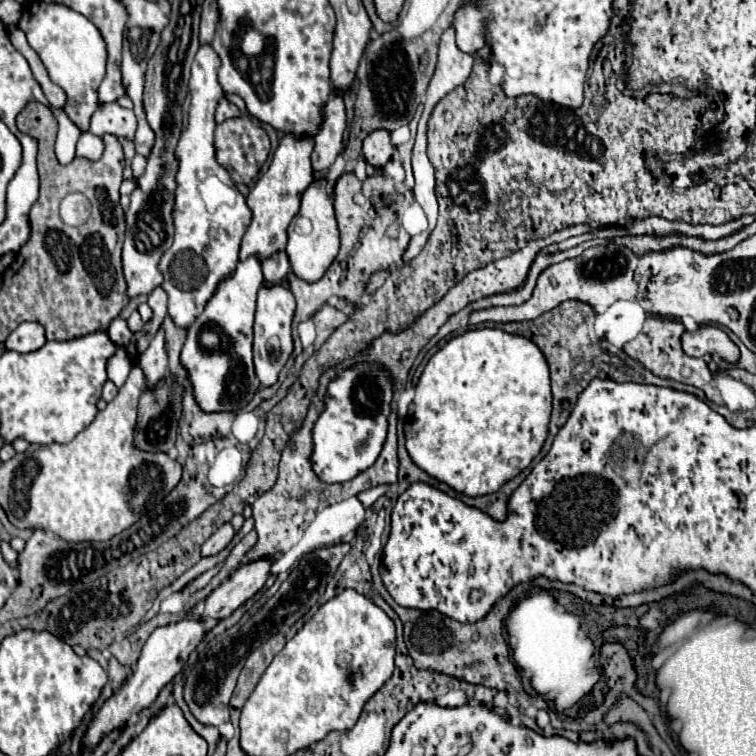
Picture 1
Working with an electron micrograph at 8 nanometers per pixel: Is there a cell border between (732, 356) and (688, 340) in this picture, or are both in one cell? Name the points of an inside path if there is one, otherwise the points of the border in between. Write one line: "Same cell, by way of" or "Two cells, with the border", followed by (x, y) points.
Same cell, by way of (711, 347)

